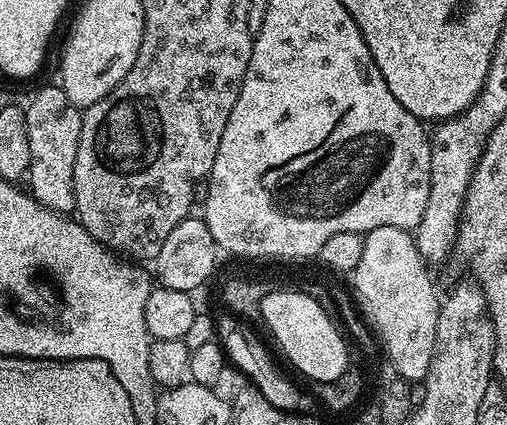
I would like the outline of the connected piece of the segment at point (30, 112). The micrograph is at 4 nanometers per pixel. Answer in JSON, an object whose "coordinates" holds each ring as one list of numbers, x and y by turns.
{"coordinates":[[60,85,45,86,24,107,27,136,31,144,31,164,27,175,33,199,58,212,75,207,75,156,79,148,82,111,67,100]]}

